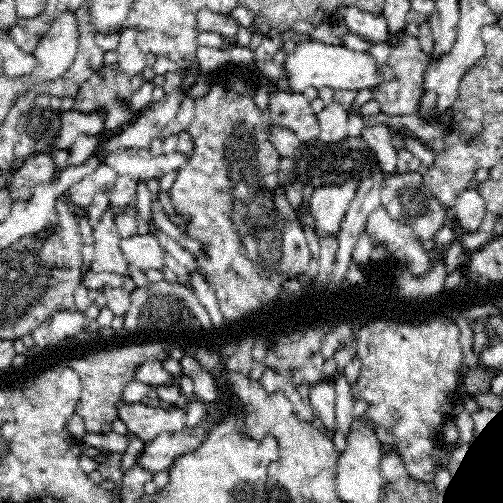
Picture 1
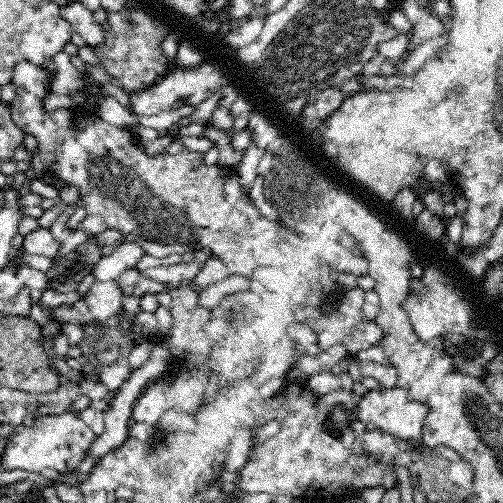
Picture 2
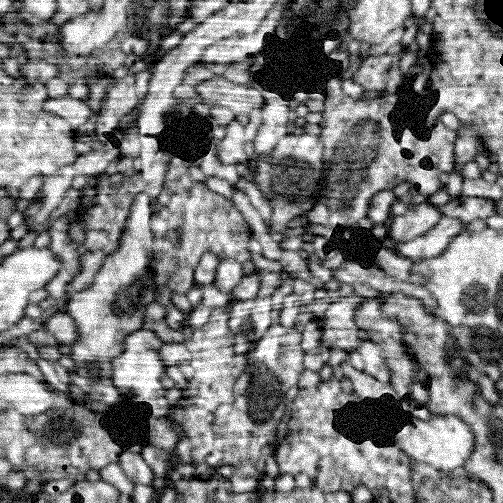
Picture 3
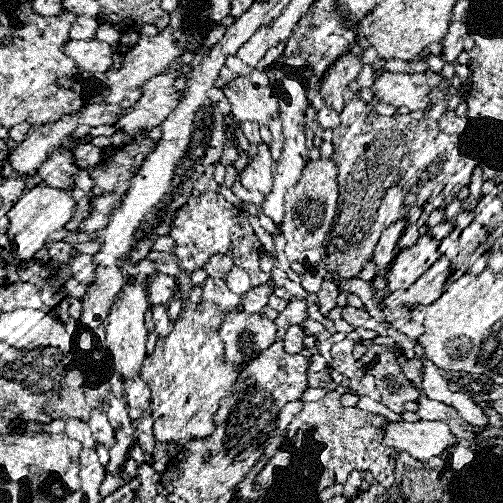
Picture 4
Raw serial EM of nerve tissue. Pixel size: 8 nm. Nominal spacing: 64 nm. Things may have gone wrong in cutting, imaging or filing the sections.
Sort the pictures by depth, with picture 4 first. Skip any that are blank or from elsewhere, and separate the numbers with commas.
4, 3, 1, 2

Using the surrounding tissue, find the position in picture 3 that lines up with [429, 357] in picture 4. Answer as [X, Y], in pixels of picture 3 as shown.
[444, 312]

